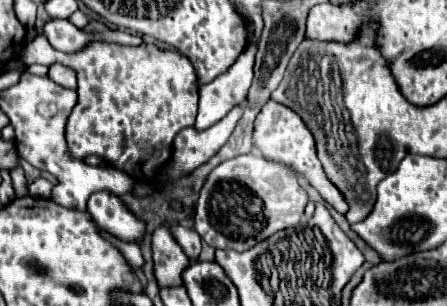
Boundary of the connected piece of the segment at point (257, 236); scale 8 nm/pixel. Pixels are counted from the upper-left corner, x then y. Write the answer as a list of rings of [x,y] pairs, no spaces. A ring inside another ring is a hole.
[[[248,153],[228,159],[210,171],[204,187],[200,189],[194,227],[196,233],[214,249],[246,251],[252,245],[268,239],[276,231],[298,225],[306,203],[308,193],[300,187],[298,177],[290,167],[278,161],[264,159],[262,155]],[[244,173],[250,173],[250,179]],[[232,195],[238,195],[238,201],[234,205],[228,201],[232,199]]]

